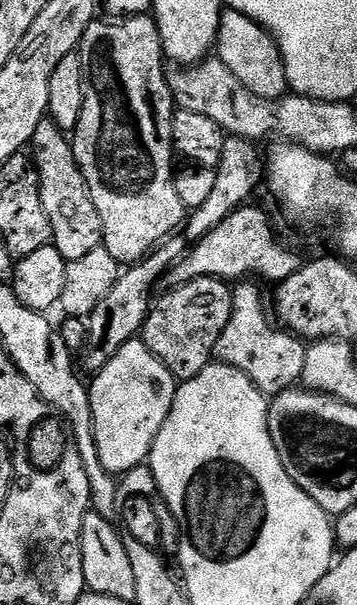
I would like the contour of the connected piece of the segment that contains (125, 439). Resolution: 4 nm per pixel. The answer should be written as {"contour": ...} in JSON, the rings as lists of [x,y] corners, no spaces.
{"contour":[[[140,339],[130,340],[123,345],[91,380],[90,403],[94,415],[94,439],[98,443],[98,459],[102,459],[102,467],[106,467],[108,473],[123,475],[147,462],[154,439],[158,431],[162,431],[162,423],[166,423],[166,415],[170,415],[178,382],[170,370],[144,346],[143,340]]]}

